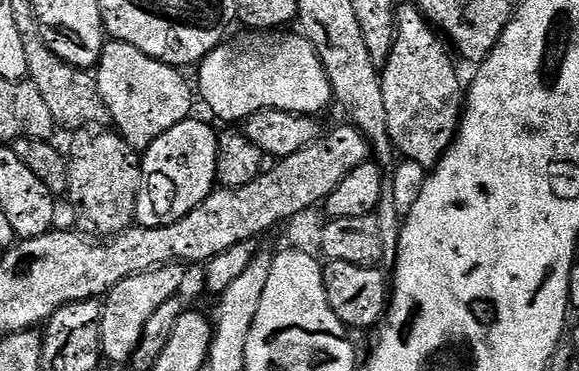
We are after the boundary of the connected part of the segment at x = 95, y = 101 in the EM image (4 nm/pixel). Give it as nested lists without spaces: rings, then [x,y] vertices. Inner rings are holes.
[[[21,16],[17,21],[17,27],[20,39],[23,40],[24,51],[27,52],[29,78],[40,91],[40,95],[44,96],[44,103],[51,111],[55,124],[68,129],[78,129],[86,124],[98,125],[94,127],[105,126],[102,124],[109,122],[109,113],[99,95],[97,78],[89,70],[73,68],[56,56],[46,44],[36,17]]]

